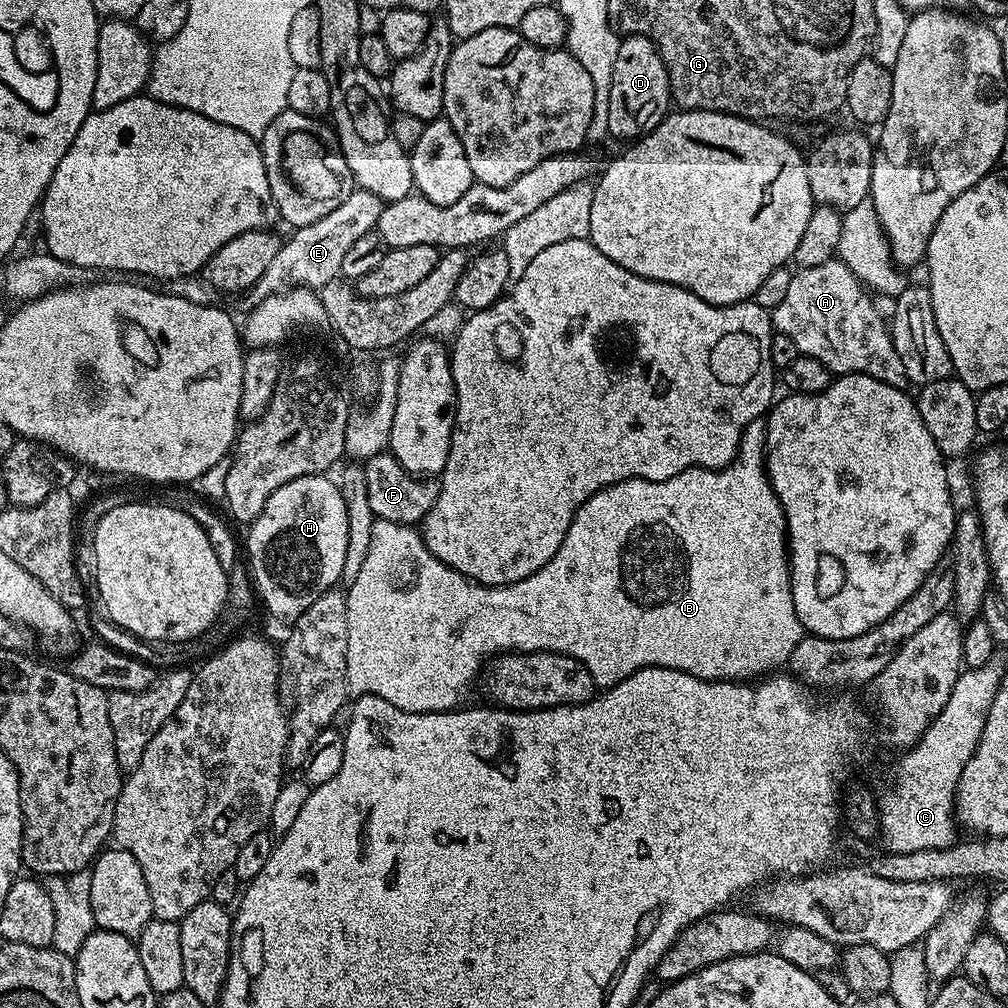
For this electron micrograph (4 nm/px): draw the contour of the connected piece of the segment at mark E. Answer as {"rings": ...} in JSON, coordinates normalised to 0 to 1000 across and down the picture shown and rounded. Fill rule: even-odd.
{"rings":[[[353,187],[342,194],[339,204],[327,208],[323,216],[315,216],[315,220],[308,220],[308,224],[293,227],[287,238],[283,237],[278,243],[276,252],[272,252],[272,260],[264,264],[264,272],[256,276],[251,286],[247,286],[244,297],[254,304],[261,303],[265,294],[281,291],[287,284],[301,284],[316,288],[323,280],[334,277],[339,268],[339,259],[347,244],[359,236],[359,232],[372,227],[375,216],[383,204],[382,199],[376,198],[362,187]]]}

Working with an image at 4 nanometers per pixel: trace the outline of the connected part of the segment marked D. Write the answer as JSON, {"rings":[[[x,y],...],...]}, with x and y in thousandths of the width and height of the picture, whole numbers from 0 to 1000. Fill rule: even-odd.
{"rings":[[[634,34],[620,35],[613,46],[605,88],[604,136],[612,135],[618,141],[634,139],[658,121],[665,111],[663,103],[667,102],[663,66],[651,47],[651,41]]]}

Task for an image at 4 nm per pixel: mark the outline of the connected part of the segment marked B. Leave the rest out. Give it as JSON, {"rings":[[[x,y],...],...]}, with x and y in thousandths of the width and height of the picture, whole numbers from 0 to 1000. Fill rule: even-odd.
{"rings":[[[757,416],[744,419],[734,436],[729,456],[720,464],[686,464],[657,478],[618,476],[590,488],[572,508],[563,527],[563,534],[558,538],[560,548],[550,550],[550,554],[546,554],[546,558],[542,558],[538,565],[526,569],[526,573],[508,579],[516,585],[516,601],[520,601],[520,631],[512,627],[512,599],[508,599],[508,591],[504,591],[504,587],[499,587],[497,583],[485,583],[482,579],[470,579],[462,572],[456,575],[456,687],[466,687],[469,682],[468,674],[477,670],[476,662],[485,658],[484,651],[492,653],[497,648],[503,649],[509,645],[528,647],[528,635],[536,636],[536,627],[552,627],[554,635],[583,635],[583,656],[579,659],[591,659],[591,667],[587,672],[595,685],[608,683],[613,677],[638,663],[664,663],[677,665],[697,675],[731,677],[742,677],[755,669],[766,669],[777,664],[785,653],[786,646],[799,631],[800,624],[792,613],[792,605],[788,605],[786,565],[782,550],[782,518],[778,513],[778,503],[774,501],[774,495],[770,493],[766,480],[762,477],[759,428]]]}

